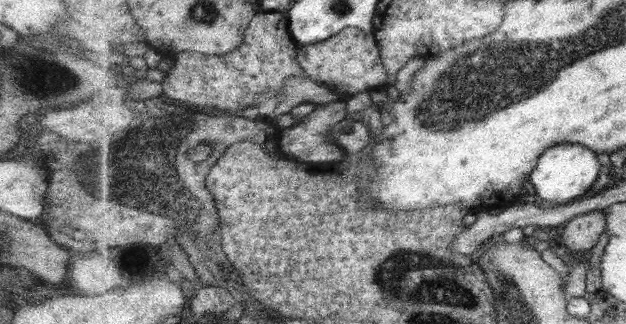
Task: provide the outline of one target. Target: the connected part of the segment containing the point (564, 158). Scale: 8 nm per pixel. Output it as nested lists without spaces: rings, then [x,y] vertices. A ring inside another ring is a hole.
[[[557,144],[548,149],[539,158],[535,169],[532,169],[529,180],[536,190],[535,194],[548,204],[568,204],[584,198],[586,192],[592,190],[592,186],[598,180],[598,174],[602,170],[602,164],[598,160],[598,153],[582,144]]]

